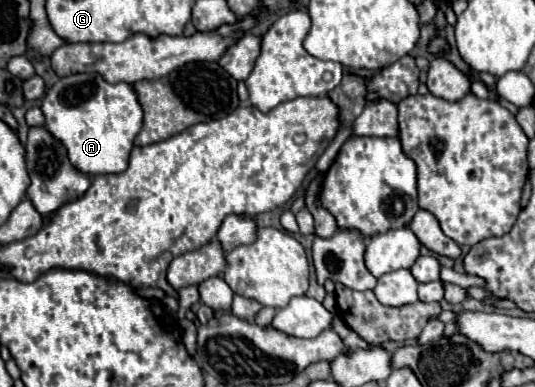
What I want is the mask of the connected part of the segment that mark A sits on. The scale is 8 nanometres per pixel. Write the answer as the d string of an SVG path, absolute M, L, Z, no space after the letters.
M99 73L61 77L43 97L41 111L53 137L67 145L71 163L87 175L121 173L129 165L133 141L143 125L143 109L131 83L107 83Z

